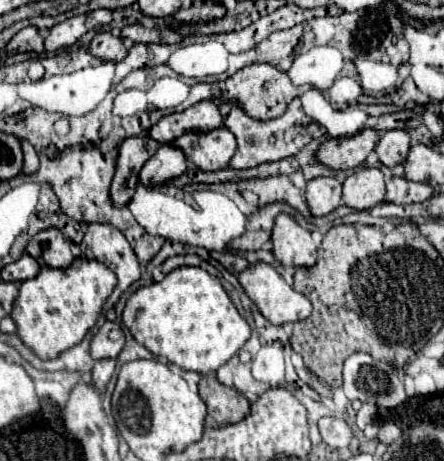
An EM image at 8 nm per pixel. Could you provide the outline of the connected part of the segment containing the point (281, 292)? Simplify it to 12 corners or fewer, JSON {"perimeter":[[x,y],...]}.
{"perimeter":[[267,263],[239,273],[249,299],[273,323],[311,315],[311,303]]}

